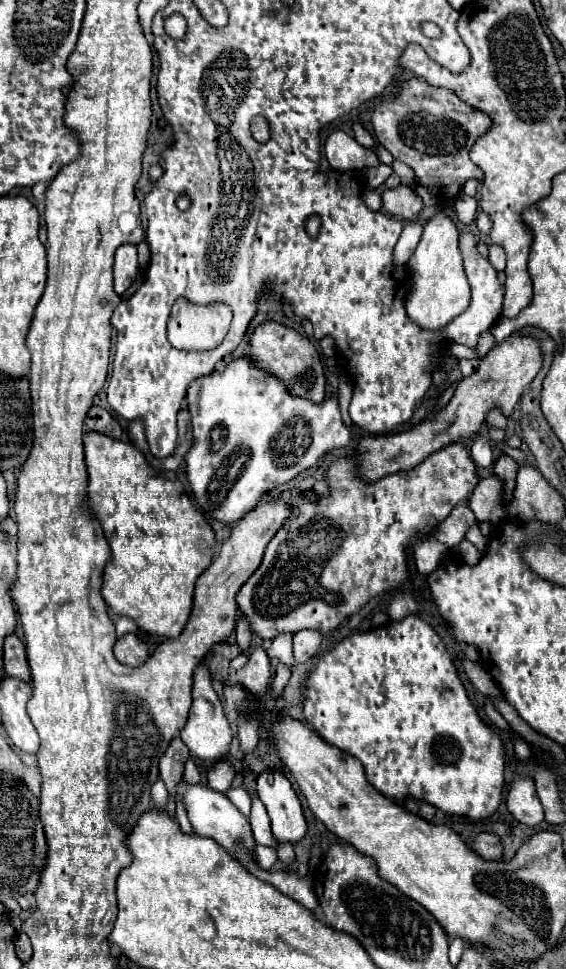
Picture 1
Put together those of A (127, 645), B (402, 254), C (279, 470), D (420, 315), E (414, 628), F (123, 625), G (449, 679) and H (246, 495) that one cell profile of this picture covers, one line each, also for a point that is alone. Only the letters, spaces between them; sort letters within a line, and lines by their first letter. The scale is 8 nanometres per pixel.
A
B
C H
D
E G
F

